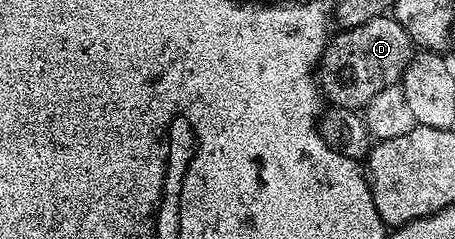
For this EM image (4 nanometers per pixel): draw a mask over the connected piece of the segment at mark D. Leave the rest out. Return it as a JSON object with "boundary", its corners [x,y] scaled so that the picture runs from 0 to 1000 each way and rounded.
{"boundary":[[[864,67],[824,75],[789,113],[747,121],[743,138],[710,213],[697,280],[697,339],[712,414],[730,448],[789,469],[829,385],[884,347],[890,285],[899,285],[908,238],[908,180]]]}

